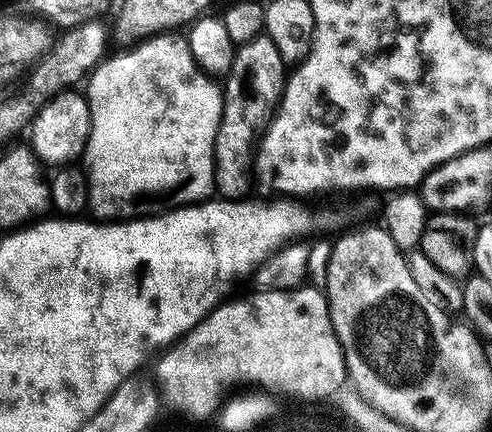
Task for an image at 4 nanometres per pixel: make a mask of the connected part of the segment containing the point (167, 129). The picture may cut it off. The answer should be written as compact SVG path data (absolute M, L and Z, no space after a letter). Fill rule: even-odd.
M181 34L151 35L149 39L143 39L141 43L131 46L129 49L122 49L119 55L111 54L103 59L88 76L84 94L90 106L90 136L86 142L84 152L84 160L86 159L84 172L90 189L89 210L94 211L93 218L95 220L125 221L127 219L141 219L176 207L188 207L192 203L203 202L215 190L214 142L222 116L222 87L219 84L214 84L217 82L199 67L198 62L192 57L189 42L183 36L181 39L178 35Z

